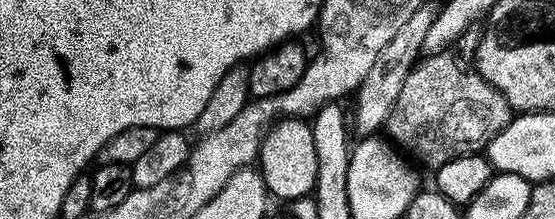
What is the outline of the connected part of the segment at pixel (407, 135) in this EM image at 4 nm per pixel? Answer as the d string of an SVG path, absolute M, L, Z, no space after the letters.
M476 28L468 29L461 35L455 48L429 53L422 57L424 59L417 66L415 63L404 76L402 92L398 92L398 100L386 123L386 134L409 159L429 166L429 171L434 172L442 164L450 164L450 160L454 160L458 156L483 151L488 142L494 140L494 136L498 136L498 132L502 132L502 128L506 128L512 123L514 111L506 100L506 96L502 96L502 92L495 90L476 71L474 55L477 53L477 51L475 52L476 46L478 50L481 42L481 31Z

